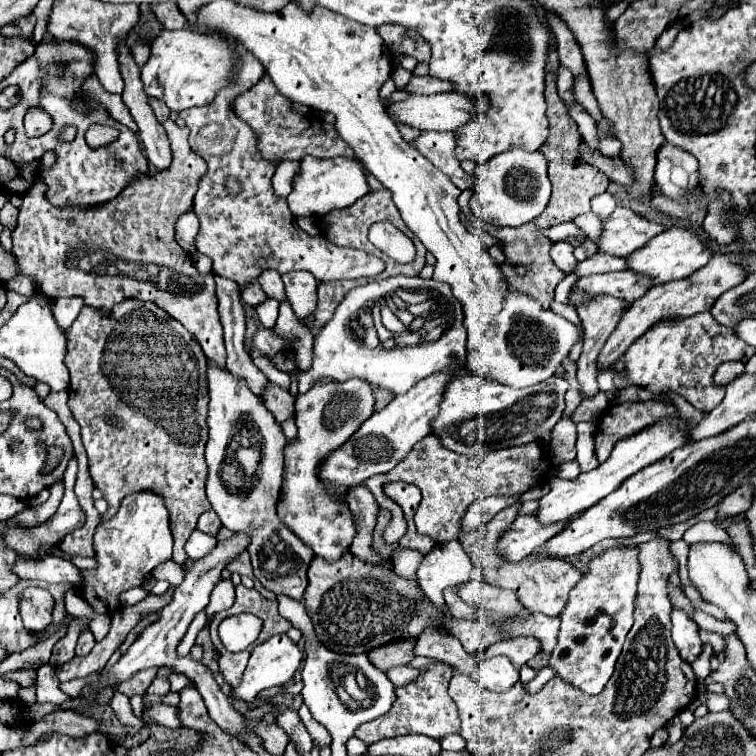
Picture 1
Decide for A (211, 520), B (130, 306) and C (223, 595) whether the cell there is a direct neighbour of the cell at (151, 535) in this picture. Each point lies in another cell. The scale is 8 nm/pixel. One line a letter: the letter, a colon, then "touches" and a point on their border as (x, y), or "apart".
A: apart
B: touches (165, 507)
C: apart

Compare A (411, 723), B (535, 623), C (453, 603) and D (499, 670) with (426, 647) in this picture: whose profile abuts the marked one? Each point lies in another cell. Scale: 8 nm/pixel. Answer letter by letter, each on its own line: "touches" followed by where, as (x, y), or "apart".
A: touches (446, 663)
B: touches (449, 635)
C: apart
D: touches (475, 668)

